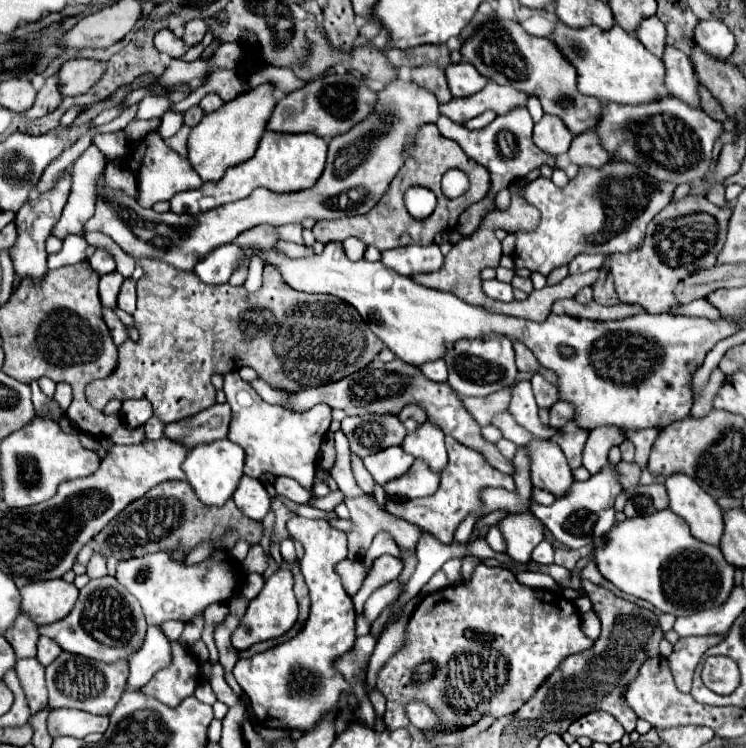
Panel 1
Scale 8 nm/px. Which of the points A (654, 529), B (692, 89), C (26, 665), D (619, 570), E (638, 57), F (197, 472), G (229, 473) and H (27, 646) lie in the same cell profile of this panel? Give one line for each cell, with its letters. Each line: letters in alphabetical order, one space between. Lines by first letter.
A D
B
C
E
F G
H

